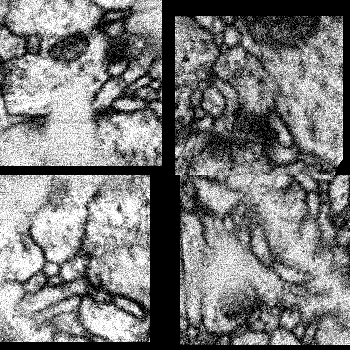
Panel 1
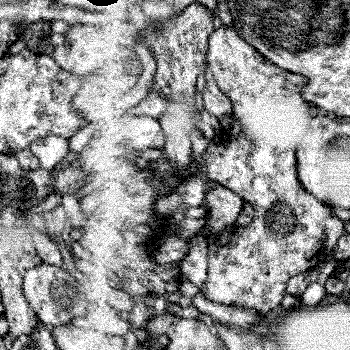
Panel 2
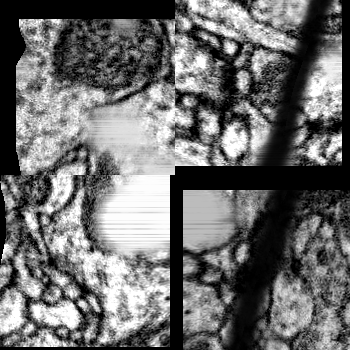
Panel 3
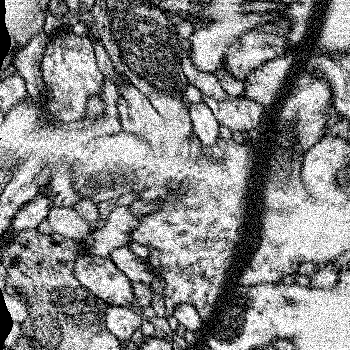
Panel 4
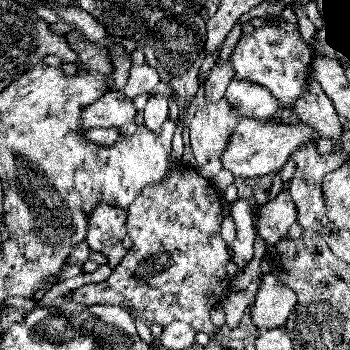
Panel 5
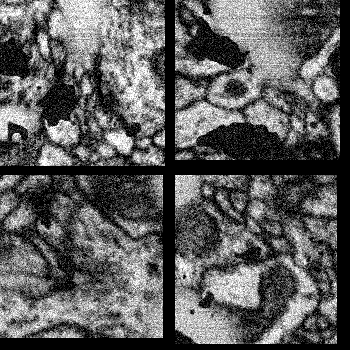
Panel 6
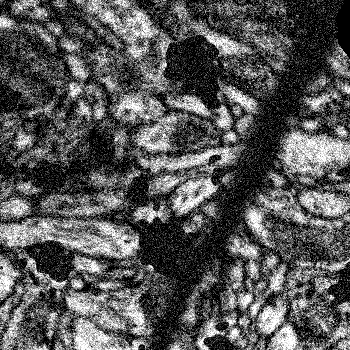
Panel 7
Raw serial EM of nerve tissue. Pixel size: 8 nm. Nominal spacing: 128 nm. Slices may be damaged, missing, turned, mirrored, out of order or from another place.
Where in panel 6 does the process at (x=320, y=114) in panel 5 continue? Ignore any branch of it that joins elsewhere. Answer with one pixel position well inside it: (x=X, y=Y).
(x=179, y=94)

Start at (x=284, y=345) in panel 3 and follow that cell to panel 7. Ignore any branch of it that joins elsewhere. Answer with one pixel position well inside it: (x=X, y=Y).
(x=284, y=342)

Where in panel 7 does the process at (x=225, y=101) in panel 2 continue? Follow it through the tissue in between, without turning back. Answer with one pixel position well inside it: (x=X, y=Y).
(x=185, y=132)

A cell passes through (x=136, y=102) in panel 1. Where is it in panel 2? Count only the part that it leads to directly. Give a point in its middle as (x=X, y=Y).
(x=314, y=295)

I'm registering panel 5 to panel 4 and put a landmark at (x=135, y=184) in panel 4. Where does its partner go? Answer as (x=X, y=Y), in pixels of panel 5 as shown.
(x=236, y=180)

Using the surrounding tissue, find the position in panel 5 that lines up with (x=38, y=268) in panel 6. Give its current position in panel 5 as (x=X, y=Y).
(x=90, y=124)

